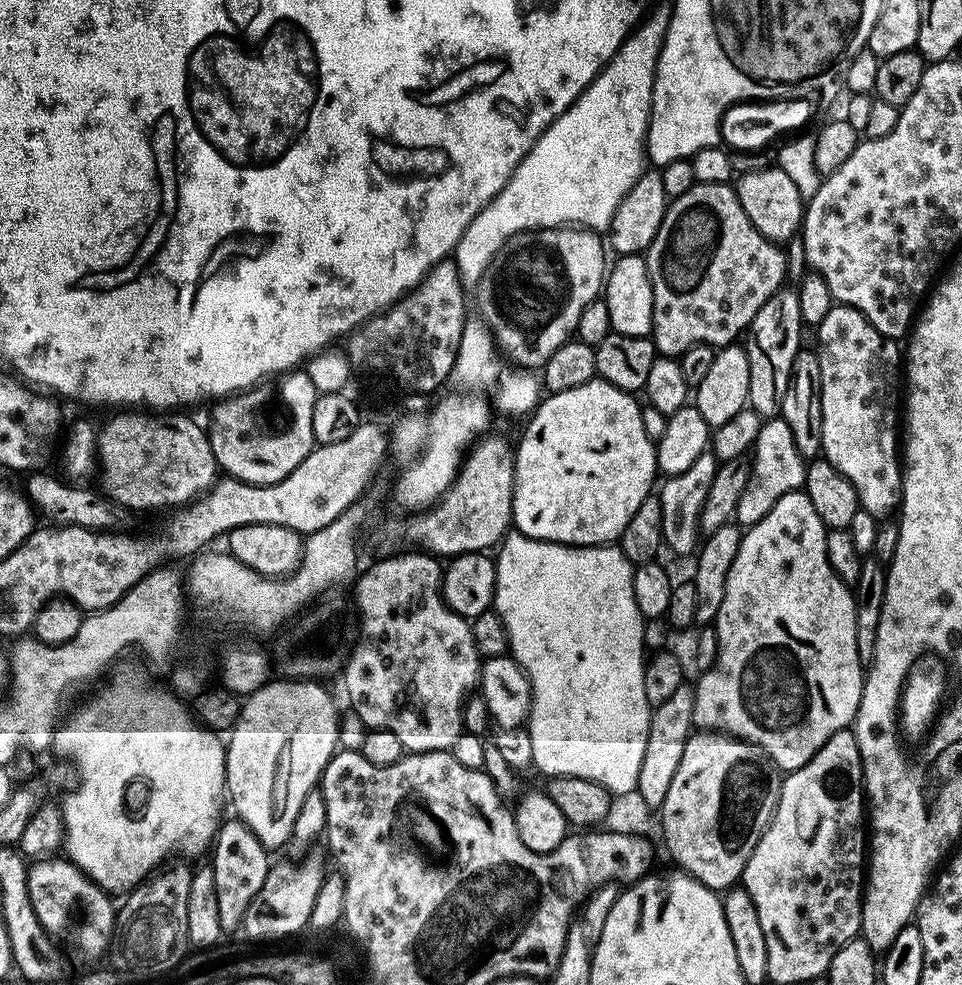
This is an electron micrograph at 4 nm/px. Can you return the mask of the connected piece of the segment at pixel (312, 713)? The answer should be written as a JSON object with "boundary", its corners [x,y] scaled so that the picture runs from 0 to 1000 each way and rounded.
{"boundary":[[[293,688],[289,692],[275,692],[269,699],[261,704],[253,712],[248,730],[241,739],[235,751],[235,804],[245,815],[244,827],[252,832],[259,842],[269,851],[279,863],[285,861],[294,862],[298,858],[299,852],[306,843],[306,830],[310,830],[310,822],[314,822],[314,814],[318,814],[318,806],[322,806],[332,797],[339,778],[351,762],[349,754],[353,751],[353,727],[349,724],[349,715],[345,712],[345,707],[337,698],[332,698],[328,692],[321,692],[316,688]]]}

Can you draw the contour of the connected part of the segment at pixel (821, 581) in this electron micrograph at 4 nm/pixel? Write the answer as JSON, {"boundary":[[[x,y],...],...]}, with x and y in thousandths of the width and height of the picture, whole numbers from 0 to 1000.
{"boundary":[[[834,497],[826,499],[818,499],[813,502],[813,506],[809,506],[809,510],[805,510],[805,518],[800,518],[800,522],[796,522],[796,526],[792,526],[786,532],[781,533],[773,540],[771,550],[767,554],[767,562],[763,565],[763,572],[759,574],[759,583],[755,583],[755,607],[751,607],[751,615],[746,619],[742,630],[745,646],[745,664],[743,675],[736,681],[727,683],[728,691],[722,691],[721,694],[721,729],[720,736],[728,741],[747,741],[758,747],[763,747],[767,751],[777,751],[780,755],[785,755],[790,760],[795,769],[799,768],[802,771],[801,775],[810,780],[812,785],[818,786],[830,782],[834,778],[838,778],[838,774],[842,774],[842,770],[846,770],[846,765],[857,754],[867,745],[871,745],[871,741],[883,738],[889,732],[894,714],[896,713],[896,705],[898,704],[898,692],[900,689],[899,679],[896,677],[896,671],[892,664],[892,648],[890,647],[890,607],[887,598],[873,590],[871,583],[863,575],[863,571],[859,566],[859,537],[854,526],[850,526],[850,521],[846,519],[846,513],[842,511],[842,506]]]}

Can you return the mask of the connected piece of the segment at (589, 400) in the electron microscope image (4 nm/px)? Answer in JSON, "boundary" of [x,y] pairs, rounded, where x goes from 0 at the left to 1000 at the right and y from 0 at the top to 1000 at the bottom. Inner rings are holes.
{"boundary":[[[616,384],[605,392],[597,392],[597,396],[575,398],[567,401],[558,409],[555,417],[548,423],[549,431],[545,435],[545,444],[534,455],[536,464],[536,491],[532,494],[532,530],[535,539],[542,540],[553,548],[571,548],[574,552],[588,552],[596,556],[619,556],[632,554],[643,549],[647,538],[651,538],[651,530],[659,526],[663,514],[672,505],[679,503],[683,490],[684,476],[682,474],[682,453],[672,441],[672,432],[667,432],[666,407],[656,398],[642,396],[642,392],[631,390],[629,386]]]}

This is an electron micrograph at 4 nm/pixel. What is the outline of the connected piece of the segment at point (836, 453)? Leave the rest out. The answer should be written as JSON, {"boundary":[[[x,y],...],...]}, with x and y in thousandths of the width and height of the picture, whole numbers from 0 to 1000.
{"boundary":[[[867,311],[863,315],[863,319],[859,319],[859,323],[850,331],[852,337],[852,353],[850,352],[850,360],[853,372],[853,418],[854,432],[852,454],[854,456],[856,466],[862,467],[868,475],[879,485],[884,485],[884,489],[890,495],[890,501],[894,507],[894,515],[898,516],[903,522],[912,526],[918,526],[923,519],[930,517],[936,511],[936,496],[938,494],[938,471],[933,466],[933,447],[931,451],[931,381],[938,378],[938,357],[933,352],[932,346],[924,345],[922,341],[912,335],[907,329],[895,319],[891,313],[883,313],[880,311]]]}

